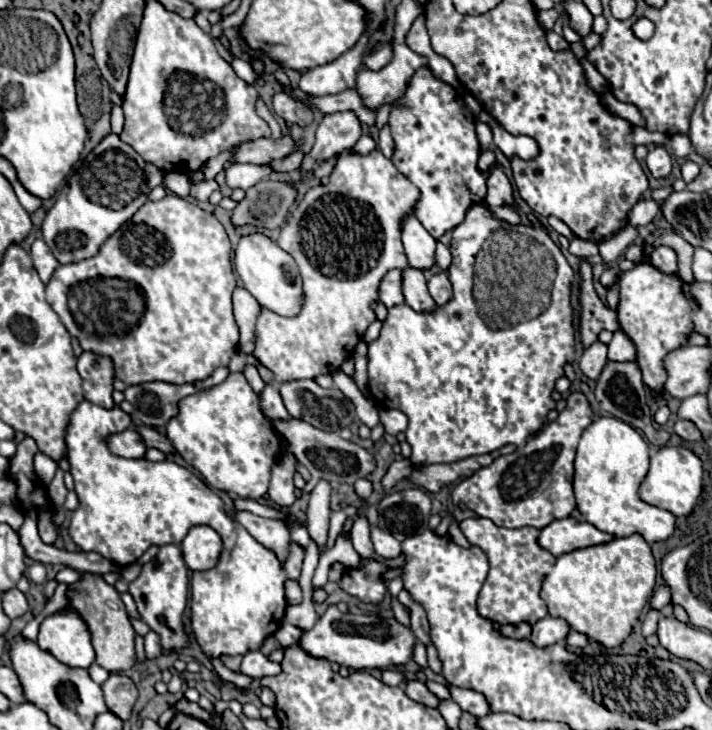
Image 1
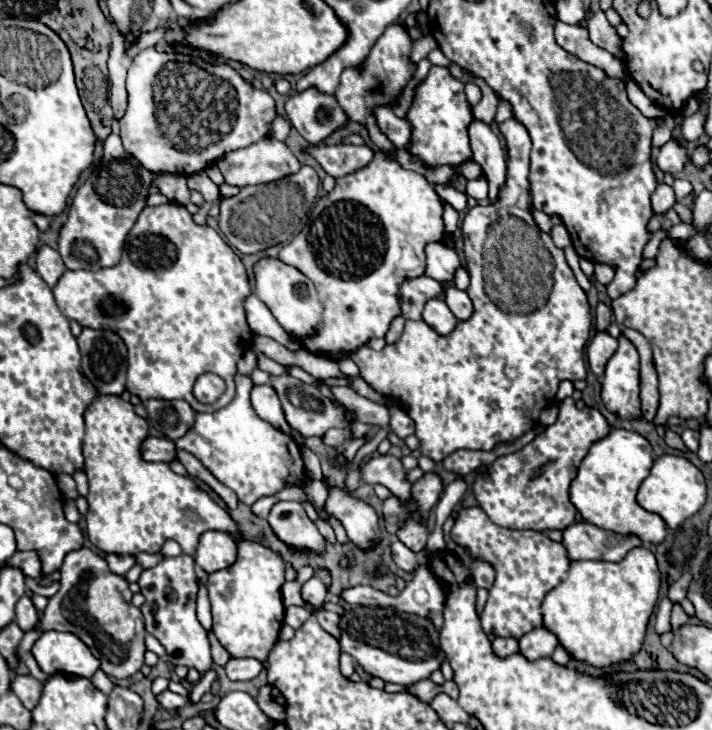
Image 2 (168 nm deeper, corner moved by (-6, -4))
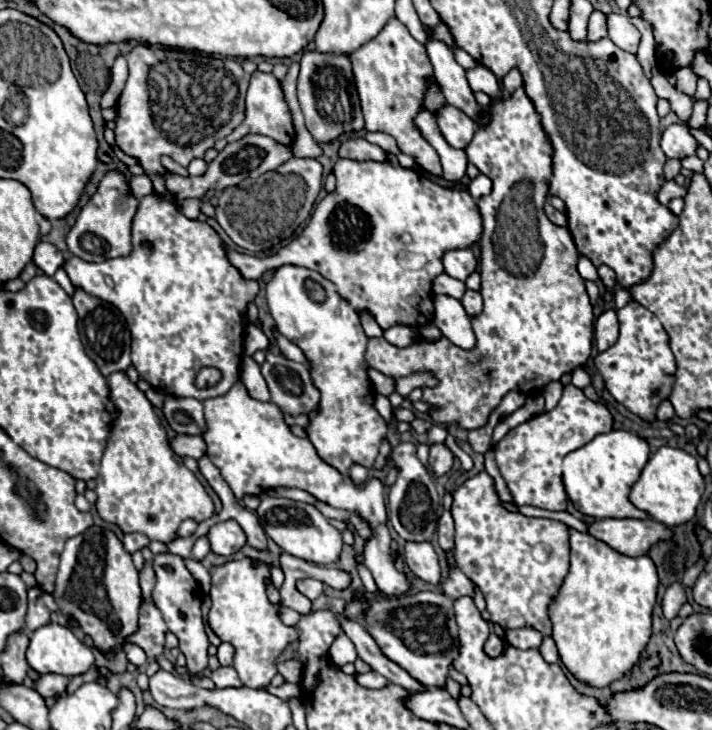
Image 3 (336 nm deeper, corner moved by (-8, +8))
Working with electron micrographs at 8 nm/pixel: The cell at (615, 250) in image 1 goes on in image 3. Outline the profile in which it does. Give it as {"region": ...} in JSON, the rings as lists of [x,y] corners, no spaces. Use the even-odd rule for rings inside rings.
{"region":[[[667,180],[663,186],[661,186],[661,190],[659,190],[659,194],[657,194],[657,200],[661,202],[661,204],[669,204],[669,200],[673,200],[673,198],[677,198],[677,196],[685,196],[687,194],[687,190],[683,188],[683,186],[679,186],[675,180]]]}

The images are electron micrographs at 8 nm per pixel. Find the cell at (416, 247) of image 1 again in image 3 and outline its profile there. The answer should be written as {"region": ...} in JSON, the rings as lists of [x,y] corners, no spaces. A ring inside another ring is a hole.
{"region":[[[451,250],[443,256],[443,266],[449,276],[465,282],[477,270],[477,258],[471,250]]]}

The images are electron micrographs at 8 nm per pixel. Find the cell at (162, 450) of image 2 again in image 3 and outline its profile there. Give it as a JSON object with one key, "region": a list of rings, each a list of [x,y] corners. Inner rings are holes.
{"region":[[[175,436],[171,440],[171,448],[175,450],[175,454],[179,456],[191,456],[195,460],[203,458],[207,452],[207,444],[201,436]]]}

